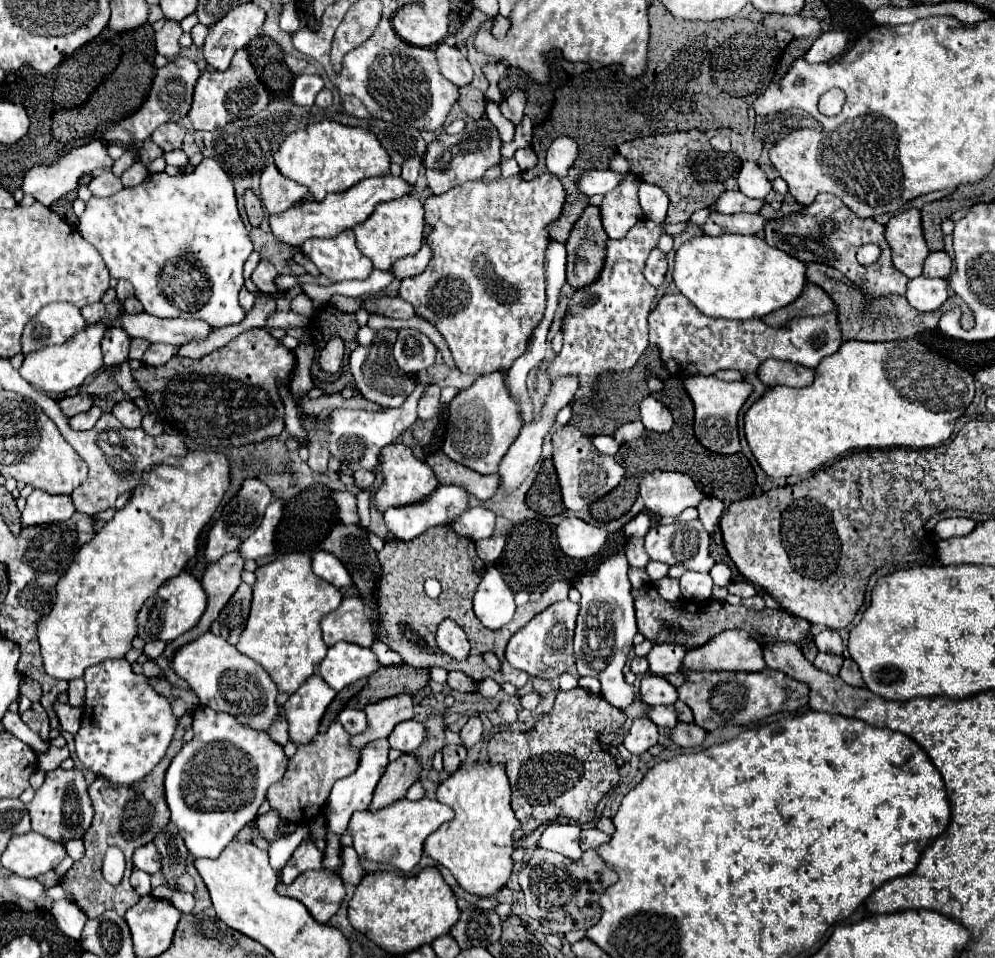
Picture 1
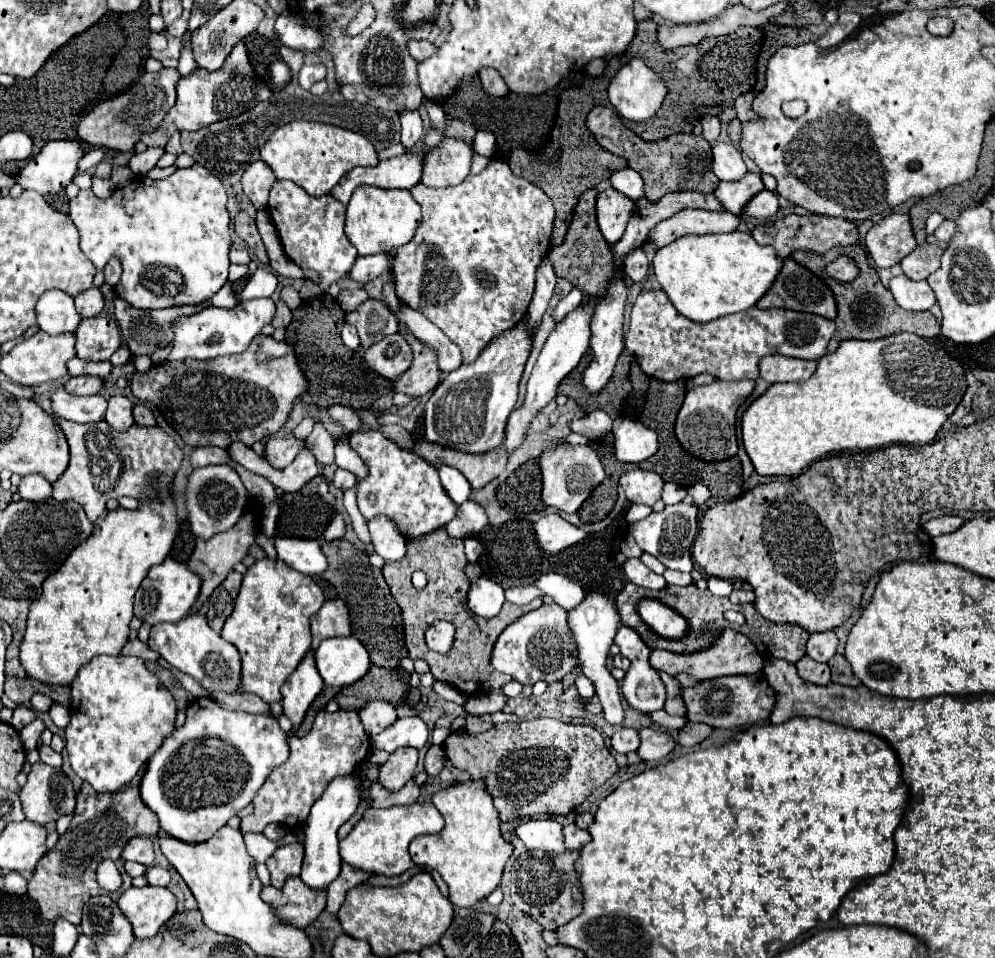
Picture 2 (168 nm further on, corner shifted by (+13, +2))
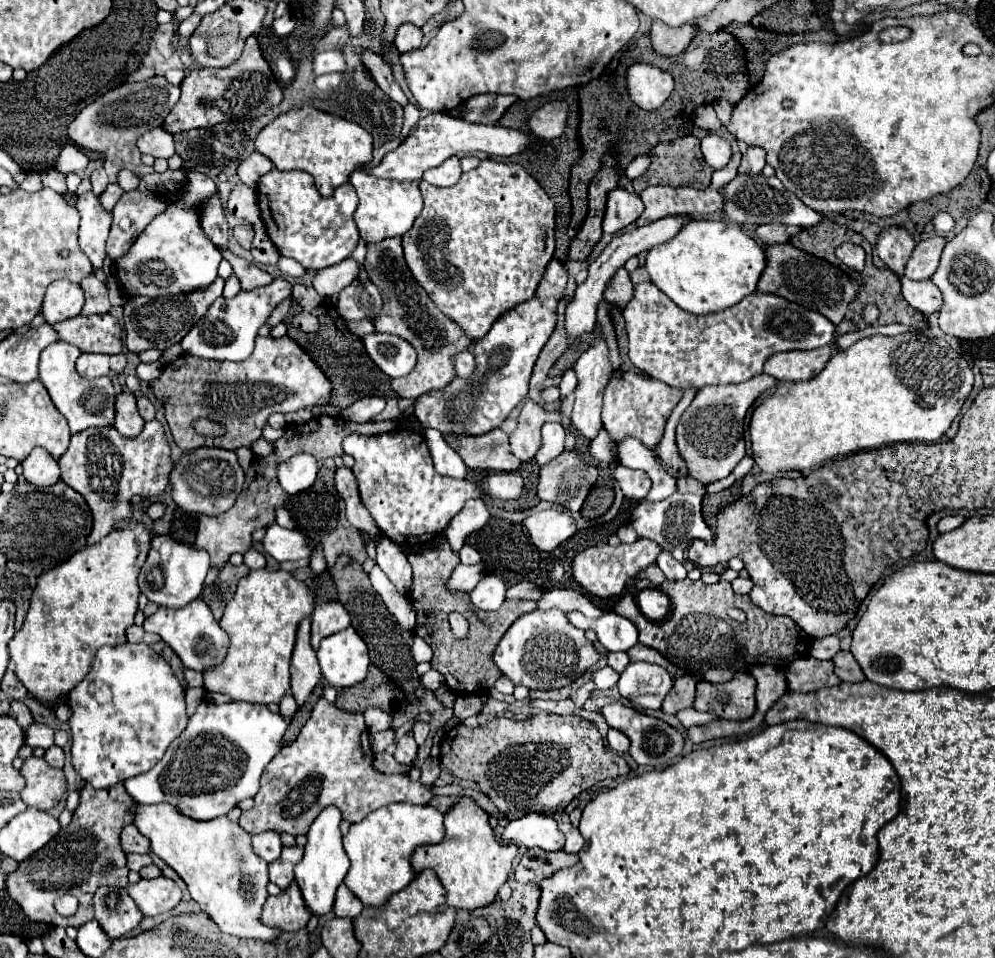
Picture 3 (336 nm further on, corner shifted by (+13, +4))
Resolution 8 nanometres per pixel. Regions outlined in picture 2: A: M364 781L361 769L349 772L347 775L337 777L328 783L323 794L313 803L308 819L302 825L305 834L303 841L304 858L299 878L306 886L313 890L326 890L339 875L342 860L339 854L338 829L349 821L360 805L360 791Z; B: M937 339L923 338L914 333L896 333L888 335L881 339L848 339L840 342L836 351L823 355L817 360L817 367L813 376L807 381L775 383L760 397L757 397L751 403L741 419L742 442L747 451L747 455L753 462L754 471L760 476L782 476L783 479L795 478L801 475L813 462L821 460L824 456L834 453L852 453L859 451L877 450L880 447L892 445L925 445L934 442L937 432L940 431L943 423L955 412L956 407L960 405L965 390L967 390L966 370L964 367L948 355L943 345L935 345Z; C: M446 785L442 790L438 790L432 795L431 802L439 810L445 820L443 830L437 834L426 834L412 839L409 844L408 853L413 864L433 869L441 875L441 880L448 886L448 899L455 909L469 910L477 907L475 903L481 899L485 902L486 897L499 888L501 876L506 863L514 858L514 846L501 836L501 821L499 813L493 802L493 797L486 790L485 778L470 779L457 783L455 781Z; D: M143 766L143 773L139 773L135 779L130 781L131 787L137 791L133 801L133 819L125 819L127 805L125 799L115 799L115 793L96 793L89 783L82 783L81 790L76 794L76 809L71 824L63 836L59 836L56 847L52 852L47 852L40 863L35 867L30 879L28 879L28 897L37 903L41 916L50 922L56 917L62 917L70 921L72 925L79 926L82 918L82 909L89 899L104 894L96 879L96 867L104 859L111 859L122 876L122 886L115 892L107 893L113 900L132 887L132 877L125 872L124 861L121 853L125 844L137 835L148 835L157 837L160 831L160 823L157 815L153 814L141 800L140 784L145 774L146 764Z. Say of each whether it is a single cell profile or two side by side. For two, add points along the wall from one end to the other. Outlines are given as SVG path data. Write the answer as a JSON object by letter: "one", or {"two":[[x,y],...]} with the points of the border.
{"A":"one","B":"one","C":"one","D":"one"}

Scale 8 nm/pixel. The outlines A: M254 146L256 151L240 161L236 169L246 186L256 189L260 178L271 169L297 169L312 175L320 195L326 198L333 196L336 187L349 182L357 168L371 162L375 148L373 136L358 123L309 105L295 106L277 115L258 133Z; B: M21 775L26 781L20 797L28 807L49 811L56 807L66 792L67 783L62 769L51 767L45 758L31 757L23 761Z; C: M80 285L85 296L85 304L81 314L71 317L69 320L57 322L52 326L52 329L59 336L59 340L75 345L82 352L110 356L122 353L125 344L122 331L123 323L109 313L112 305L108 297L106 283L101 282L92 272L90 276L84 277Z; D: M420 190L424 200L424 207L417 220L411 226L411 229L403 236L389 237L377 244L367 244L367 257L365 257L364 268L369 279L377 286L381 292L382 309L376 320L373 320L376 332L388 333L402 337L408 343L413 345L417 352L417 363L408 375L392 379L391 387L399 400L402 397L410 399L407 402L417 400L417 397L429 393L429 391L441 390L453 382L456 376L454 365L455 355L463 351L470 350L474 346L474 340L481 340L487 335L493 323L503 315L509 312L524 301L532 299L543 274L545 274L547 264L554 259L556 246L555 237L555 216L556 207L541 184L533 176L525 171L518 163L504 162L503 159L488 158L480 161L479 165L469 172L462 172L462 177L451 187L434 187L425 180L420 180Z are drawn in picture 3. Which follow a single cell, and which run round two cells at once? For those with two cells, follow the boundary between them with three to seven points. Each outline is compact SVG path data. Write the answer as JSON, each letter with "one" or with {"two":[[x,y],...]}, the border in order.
{"A":{"two":[[256,151],[261,152],[274,167]]},"B":"one","C":{"two":[[108,313],[94,314],[81,314]]},"D":{"two":[[402,236],[402,251],[409,271],[430,296],[433,303],[473,340]]}}

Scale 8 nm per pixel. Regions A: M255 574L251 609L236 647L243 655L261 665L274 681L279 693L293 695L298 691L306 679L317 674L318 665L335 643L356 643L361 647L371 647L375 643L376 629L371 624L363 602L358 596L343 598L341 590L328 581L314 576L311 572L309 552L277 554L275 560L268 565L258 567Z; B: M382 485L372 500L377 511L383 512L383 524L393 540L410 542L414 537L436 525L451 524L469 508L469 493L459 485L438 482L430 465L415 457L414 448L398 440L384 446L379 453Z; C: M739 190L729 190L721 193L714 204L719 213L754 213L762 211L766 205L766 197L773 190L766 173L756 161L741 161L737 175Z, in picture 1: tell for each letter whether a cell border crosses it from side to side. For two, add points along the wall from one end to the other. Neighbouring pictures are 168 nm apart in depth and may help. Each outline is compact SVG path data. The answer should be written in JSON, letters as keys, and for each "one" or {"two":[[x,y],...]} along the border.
{"A":{"two":[[343,598],[334,610],[320,620],[322,640],[329,647]]},"B":{"two":[[440,483],[426,499],[403,507],[390,507],[383,512]]},"C":{"two":[[738,190],[753,198],[764,198]]}}

